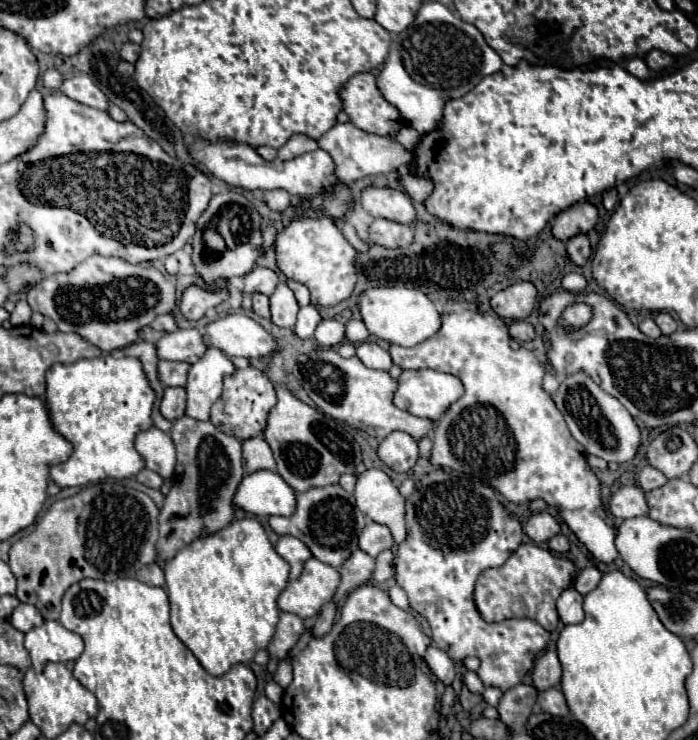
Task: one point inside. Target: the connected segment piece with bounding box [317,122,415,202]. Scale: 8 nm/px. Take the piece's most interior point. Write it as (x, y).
(369, 159)

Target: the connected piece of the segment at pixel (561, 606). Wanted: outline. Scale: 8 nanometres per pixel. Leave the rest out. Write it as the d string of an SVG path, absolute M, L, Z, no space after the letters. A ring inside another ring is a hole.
M567 588L557 600L557 612L563 624L583 622L583 596L575 588Z

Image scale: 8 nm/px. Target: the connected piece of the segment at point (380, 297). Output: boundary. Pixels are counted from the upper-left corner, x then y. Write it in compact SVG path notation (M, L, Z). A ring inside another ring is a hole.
M395 286L395 288L369 288L361 294L359 310L363 316L363 322L367 330L381 338L387 340L389 344L399 344L405 348L411 348L433 334L441 328L441 318L435 308L435 304L421 292L405 286Z

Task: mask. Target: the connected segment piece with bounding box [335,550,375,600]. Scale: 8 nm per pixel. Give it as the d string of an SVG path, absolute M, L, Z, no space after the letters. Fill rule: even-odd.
M355 550L351 554L351 558L341 566L339 574L341 574L341 584L337 588L335 600L343 600L353 588L365 584L367 580L371 580L373 574L373 566L375 566L375 558L371 558L369 554L365 554L363 550Z

